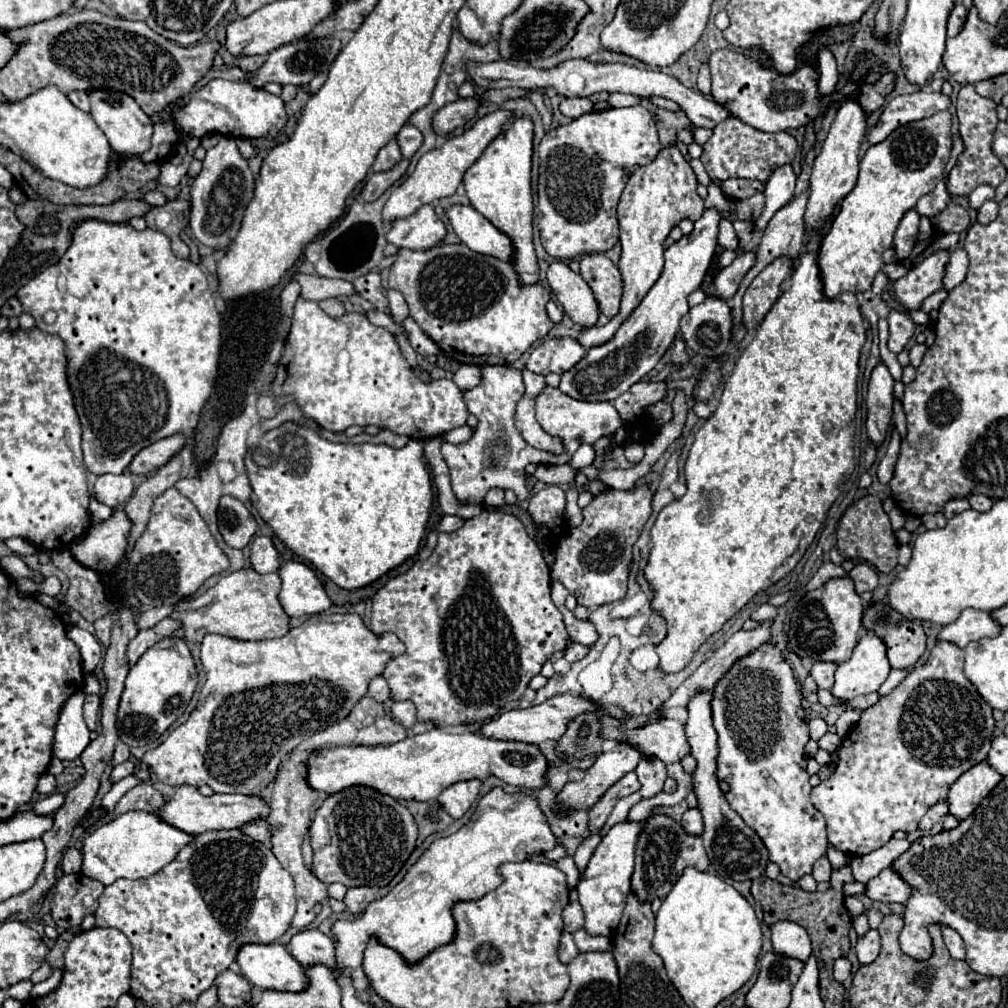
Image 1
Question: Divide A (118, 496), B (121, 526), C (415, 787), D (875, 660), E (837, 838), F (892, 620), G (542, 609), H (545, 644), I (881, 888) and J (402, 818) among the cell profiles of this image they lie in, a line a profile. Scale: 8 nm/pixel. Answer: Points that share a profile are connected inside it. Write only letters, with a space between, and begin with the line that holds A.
A
B
C
D
E
F
G H
I
J

